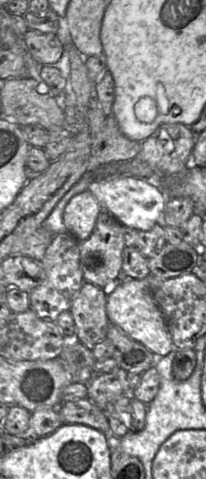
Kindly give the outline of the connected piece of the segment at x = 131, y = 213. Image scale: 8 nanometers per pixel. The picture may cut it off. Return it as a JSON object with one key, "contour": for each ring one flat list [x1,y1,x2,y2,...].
{"contour":[[111,174,91,182,87,190,96,197,103,210,110,213,123,226,137,231,149,231,162,221,165,196,159,188,145,180,128,175]]}

